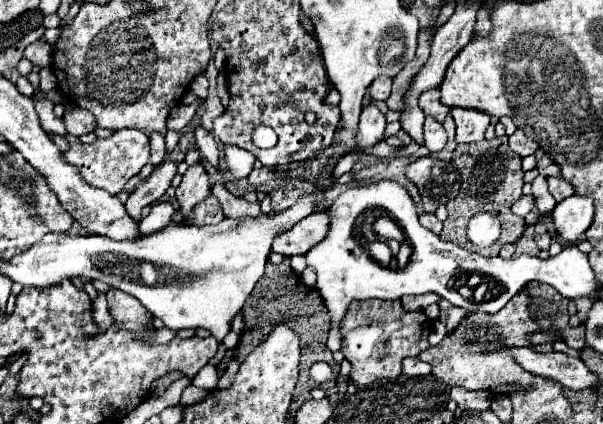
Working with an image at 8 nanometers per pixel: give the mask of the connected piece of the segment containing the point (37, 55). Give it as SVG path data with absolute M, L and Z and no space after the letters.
M37 40L35 44L31 44L25 50L25 58L29 58L33 64L37 64L41 68L51 68L51 64L53 64L51 44L47 44L45 40Z

